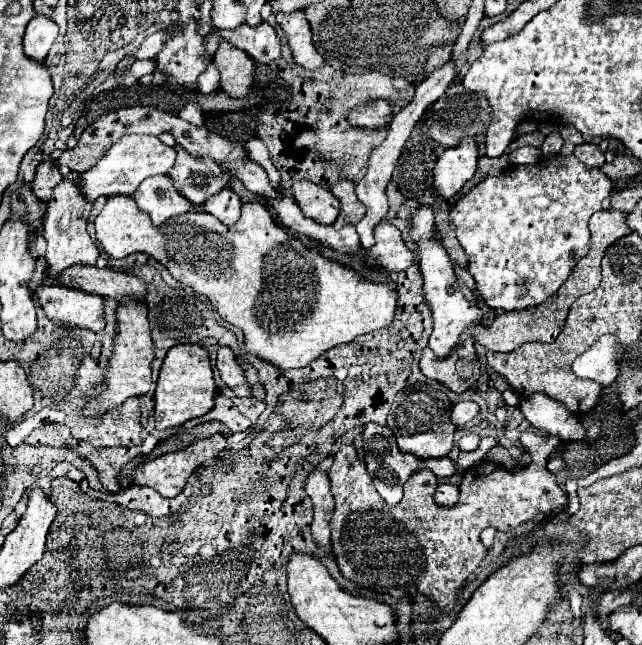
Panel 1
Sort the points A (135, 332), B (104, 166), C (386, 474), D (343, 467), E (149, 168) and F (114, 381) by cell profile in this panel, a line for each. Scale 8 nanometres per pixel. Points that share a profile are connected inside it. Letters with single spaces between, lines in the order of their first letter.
A F
B E
C
D

